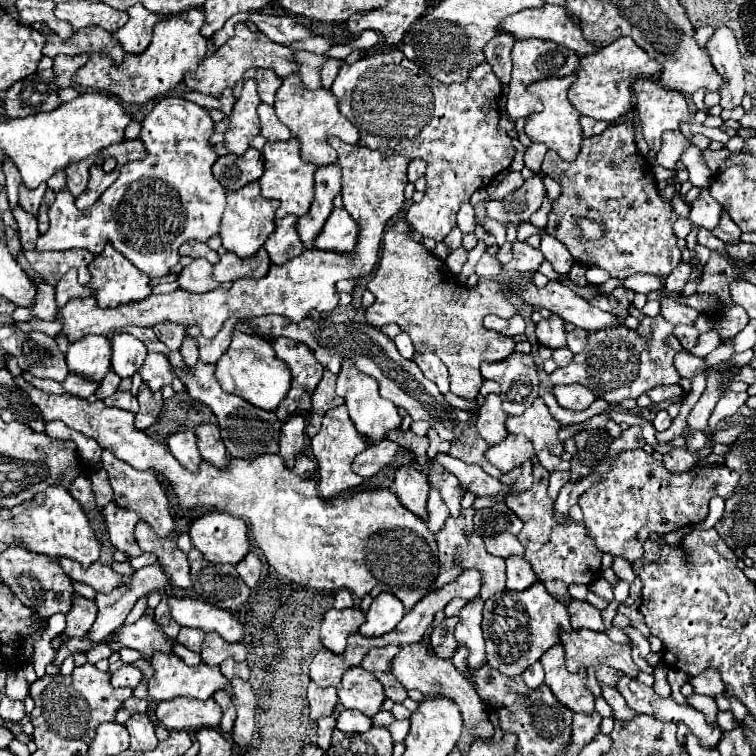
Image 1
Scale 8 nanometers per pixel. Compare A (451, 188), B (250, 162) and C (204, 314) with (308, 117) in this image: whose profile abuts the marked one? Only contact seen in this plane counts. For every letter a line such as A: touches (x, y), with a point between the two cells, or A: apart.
A: touches (345, 116)
B: apart
C: touches (342, 141)

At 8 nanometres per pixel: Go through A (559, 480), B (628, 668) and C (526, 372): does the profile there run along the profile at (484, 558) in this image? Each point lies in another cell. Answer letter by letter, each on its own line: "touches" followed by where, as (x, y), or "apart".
A: apart
B: apart
C: apart

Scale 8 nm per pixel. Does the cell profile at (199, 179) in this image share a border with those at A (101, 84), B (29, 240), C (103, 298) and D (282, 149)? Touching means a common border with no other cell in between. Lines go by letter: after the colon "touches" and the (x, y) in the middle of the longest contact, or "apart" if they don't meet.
A: touches (162, 96)
B: touches (36, 241)
C: touches (124, 257)
D: apart

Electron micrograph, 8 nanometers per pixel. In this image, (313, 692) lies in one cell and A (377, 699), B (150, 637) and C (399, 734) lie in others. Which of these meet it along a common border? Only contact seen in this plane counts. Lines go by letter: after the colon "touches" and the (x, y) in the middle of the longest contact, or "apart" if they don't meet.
A: touches (337, 695)
B: apart
C: apart

